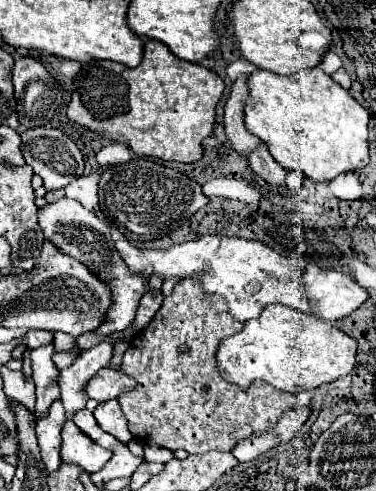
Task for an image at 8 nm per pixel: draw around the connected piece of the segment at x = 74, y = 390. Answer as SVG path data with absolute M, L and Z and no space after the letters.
M98 343L96 347L82 353L76 363L68 369L60 371L60 399L66 409L66 417L72 419L74 413L86 405L88 395L84 391L88 379L98 371L107 368L108 361L112 357L112 345L110 343Z

